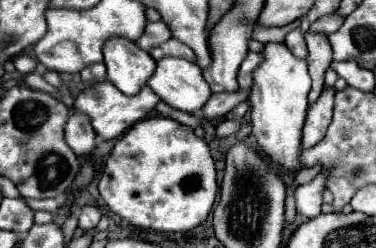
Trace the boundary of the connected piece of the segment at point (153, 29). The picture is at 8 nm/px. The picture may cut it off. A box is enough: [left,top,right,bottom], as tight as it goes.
[137,20,171,52]

